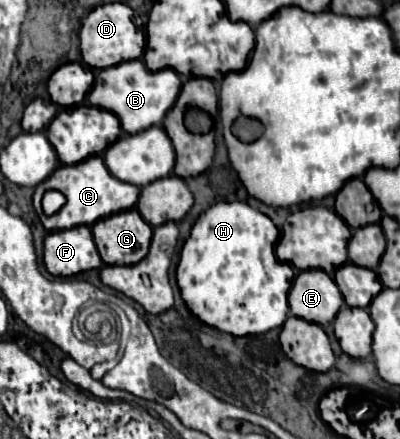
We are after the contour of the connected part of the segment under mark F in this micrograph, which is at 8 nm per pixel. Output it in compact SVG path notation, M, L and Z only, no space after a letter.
M79 225L49 233L45 237L43 263L55 277L71 277L101 267L101 257L97 255L91 227Z

